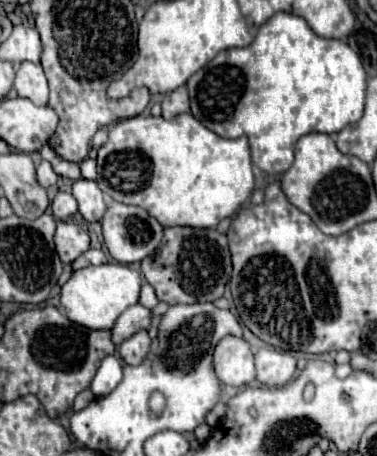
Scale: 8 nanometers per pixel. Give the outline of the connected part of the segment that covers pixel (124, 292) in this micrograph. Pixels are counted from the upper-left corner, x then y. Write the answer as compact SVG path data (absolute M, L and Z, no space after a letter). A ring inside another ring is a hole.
M100 264L100 266L88 266L70 276L70 280L62 286L62 310L64 314L90 330L110 330L116 322L116 318L132 304L138 302L140 294L140 272L132 270L128 264Z

